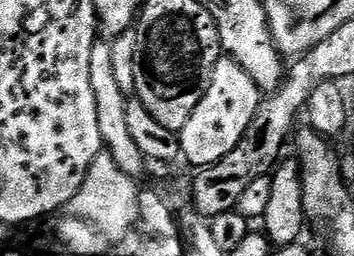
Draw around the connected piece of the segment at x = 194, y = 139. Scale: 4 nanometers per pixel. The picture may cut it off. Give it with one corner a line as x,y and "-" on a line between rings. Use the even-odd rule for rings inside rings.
221,56
198,107
194,107
194,115
190,115
186,127
182,127
178,134
183,160
188,160
195,167
203,167
218,163
226,155
230,155
230,151
234,151
234,147
238,147
238,143
246,135
261,100
262,94
254,79
250,79
244,68
231,57

